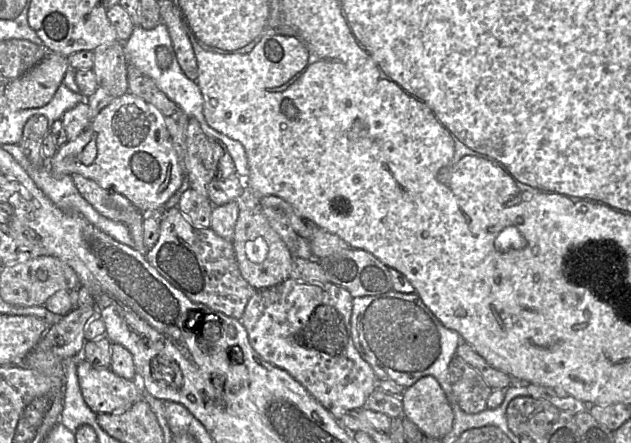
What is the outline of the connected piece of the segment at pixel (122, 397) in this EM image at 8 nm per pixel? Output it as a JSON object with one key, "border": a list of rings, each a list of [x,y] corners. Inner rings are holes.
{"border":[[[81,357],[77,359],[77,377],[85,403],[97,414],[116,413],[142,399],[138,378],[127,380],[109,367],[93,367]]]}

